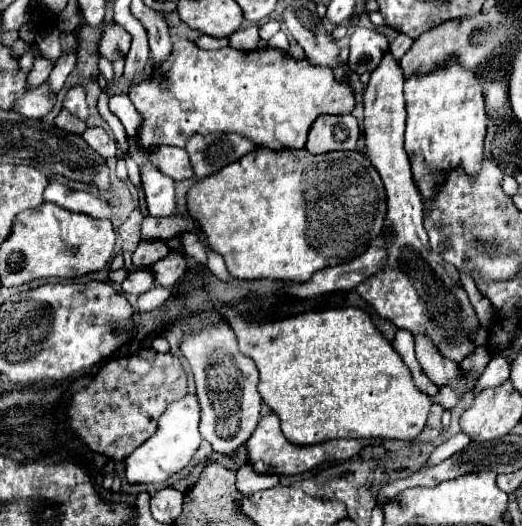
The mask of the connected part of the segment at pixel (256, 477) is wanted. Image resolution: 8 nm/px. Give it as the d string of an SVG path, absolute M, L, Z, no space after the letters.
M240 469L238 475L238 491L242 495L252 495L260 489L268 489L280 483L280 477L266 477L264 473L256 473L254 469Z

